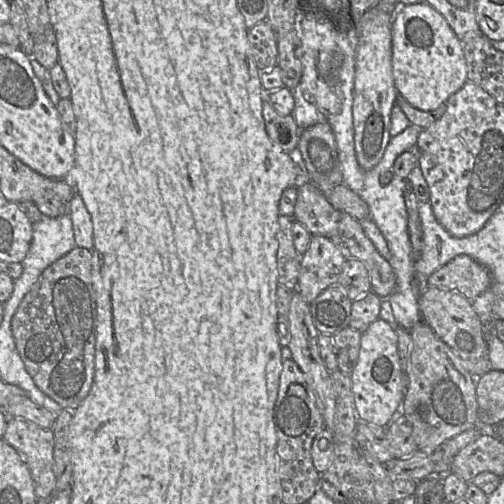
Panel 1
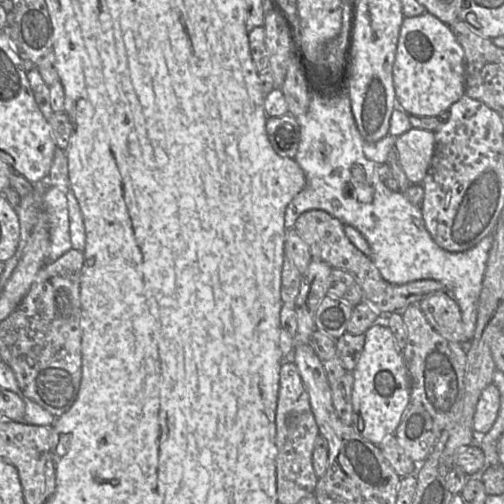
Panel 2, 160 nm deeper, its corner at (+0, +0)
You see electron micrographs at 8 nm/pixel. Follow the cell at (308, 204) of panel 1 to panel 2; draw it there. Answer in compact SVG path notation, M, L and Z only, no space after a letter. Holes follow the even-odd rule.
M309 210L302 213L293 227L308 246L312 259L328 264L332 269L341 269L353 276L362 290L363 301L367 302L377 312L401 312L412 304L418 304L424 297L436 293L446 292L445 286L436 280L417 280L402 285L386 282L380 275L374 263L358 250L347 238L344 224L323 210Z

